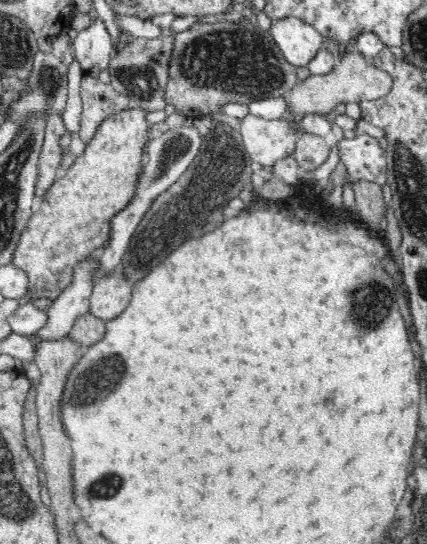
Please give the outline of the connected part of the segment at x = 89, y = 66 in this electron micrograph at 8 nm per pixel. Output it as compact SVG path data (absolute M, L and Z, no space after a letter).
M94 16L89 27L72 40L72 51L83 69L83 77L97 77L101 70L107 70L115 50L106 26Z

